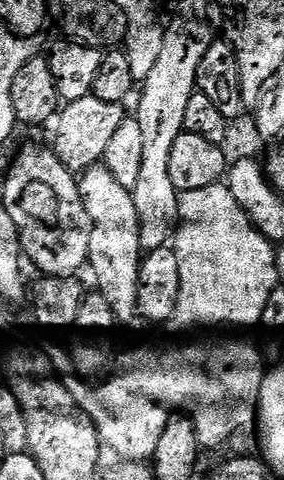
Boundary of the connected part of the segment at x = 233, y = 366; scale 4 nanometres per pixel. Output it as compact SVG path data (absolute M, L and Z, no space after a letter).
M227 334L212 342L187 342L178 346L171 342L156 350L143 350L139 359L128 370L99 386L95 394L85 401L88 416L95 422L96 430L104 447L112 449L125 462L147 462L154 459L157 444L176 412L186 412L199 437L200 447L223 446L242 426L254 427L259 412L259 393L265 377L264 355L251 342Z

